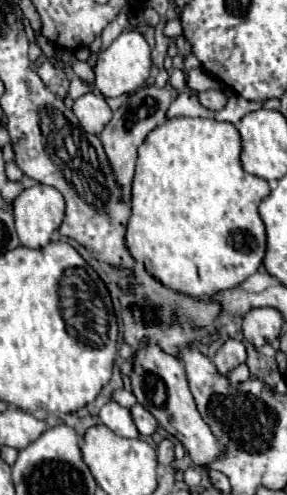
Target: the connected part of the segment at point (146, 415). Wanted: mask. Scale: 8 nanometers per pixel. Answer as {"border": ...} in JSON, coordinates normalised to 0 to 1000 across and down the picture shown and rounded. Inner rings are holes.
{"border":[[[463,818],[456,822],[456,842],[463,842],[463,855],[477,863],[477,871],[491,879],[533,879],[540,867],[547,867],[547,846],[498,822],[498,818]]]}

